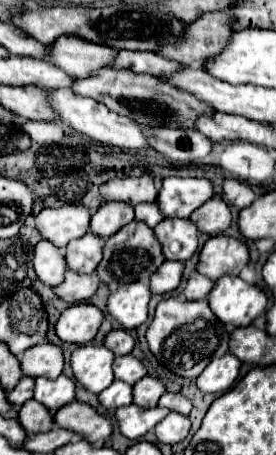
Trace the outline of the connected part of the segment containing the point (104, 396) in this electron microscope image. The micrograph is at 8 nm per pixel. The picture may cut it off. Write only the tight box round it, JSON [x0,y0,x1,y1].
[98,379,132,409]

